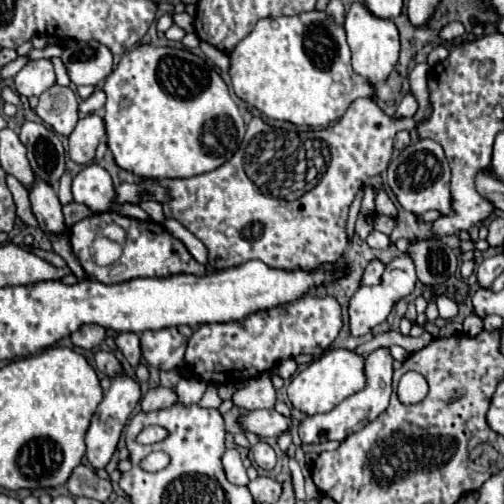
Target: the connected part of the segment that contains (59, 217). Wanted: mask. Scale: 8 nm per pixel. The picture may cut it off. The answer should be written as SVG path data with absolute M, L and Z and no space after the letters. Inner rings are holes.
M35 177L33 185L29 187L29 201L31 201L33 215L37 217L39 227L43 231L61 233L61 231L67 229L63 213L61 213L59 197L57 197L55 189L49 183L45 183L39 177Z

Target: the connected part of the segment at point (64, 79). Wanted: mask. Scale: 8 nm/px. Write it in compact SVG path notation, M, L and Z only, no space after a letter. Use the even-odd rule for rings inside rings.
M54 57L51 58L53 63L55 73L56 73L56 83L61 86L69 86L71 83L67 69L60 58Z

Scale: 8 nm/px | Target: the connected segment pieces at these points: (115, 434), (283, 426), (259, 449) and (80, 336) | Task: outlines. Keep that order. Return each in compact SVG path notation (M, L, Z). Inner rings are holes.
M119 373L113 381L111 381L111 387L109 391L105 393L101 405L97 407L97 413L91 417L91 425L89 425L89 431L85 435L85 443L87 443L87 459L89 463L95 467L95 469L103 469L113 451L117 449L117 441L121 437L121 431L131 415L131 411L135 409L135 405L139 403L141 399L141 389L139 389L139 383L133 381L131 377L127 377L125 373Z
M255 409L255 411L239 417L239 423L245 431L251 431L261 439L279 437L293 429L291 417L285 417L285 415L277 413L275 409Z
M259 441L251 447L251 451L253 451L253 457L255 457L255 463L261 469L271 471L275 467L275 451L271 449L271 445L267 445L265 441Z
M81 325L75 333L71 333L71 341L75 347L81 349L93 349L105 339L105 329L101 325Z

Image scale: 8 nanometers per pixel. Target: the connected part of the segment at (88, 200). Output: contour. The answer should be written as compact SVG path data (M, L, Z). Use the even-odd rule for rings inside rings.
M87 165L73 177L73 197L77 203L87 205L95 213L117 211L121 215L147 221L149 215L137 205L119 205L115 203L117 193L111 181L111 175L99 165ZM113 199L113 201L111 201Z

